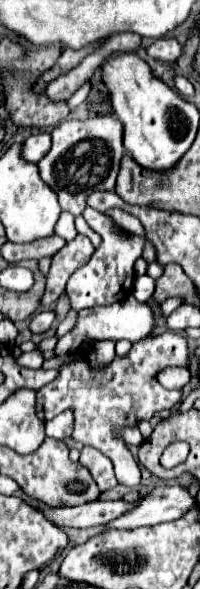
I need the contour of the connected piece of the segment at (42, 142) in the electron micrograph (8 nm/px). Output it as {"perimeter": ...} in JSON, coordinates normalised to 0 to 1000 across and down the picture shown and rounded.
{"perimeter":[[[205,224],[205,228],[175,228],[175,231],[145,231],[125,241],[115,241],[115,261],[125,261],[125,272],[145,275],[195,275],[255,251],[255,231],[235,224]]]}

